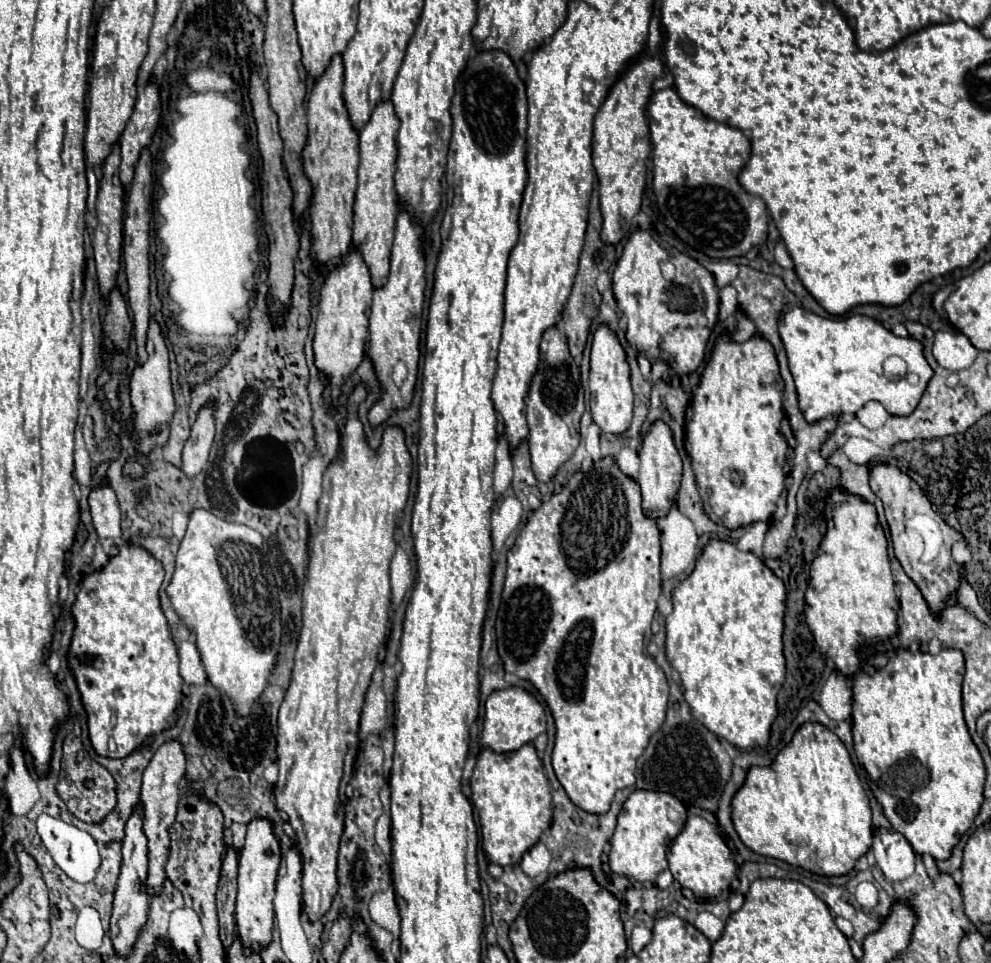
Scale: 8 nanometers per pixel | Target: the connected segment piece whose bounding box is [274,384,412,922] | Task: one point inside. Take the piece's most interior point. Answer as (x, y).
(346, 596)

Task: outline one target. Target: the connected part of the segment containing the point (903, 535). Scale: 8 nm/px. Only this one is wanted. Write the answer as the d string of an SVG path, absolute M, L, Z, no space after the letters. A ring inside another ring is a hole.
M874 466L870 472L870 488L884 504L894 554L900 566L922 592L930 612L934 616L940 616L940 612L946 608L946 600L958 592L962 580L962 564L952 558L952 544L958 540L964 542L966 538L956 528L948 526L938 512L934 512L922 488L898 466Z

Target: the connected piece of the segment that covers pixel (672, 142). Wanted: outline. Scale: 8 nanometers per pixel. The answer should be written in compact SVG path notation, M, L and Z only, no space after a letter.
M674 88L656 90L650 96L646 106L650 142L652 142L652 176L654 176L654 194L660 208L664 224L688 246L710 256L710 258L738 258L746 256L754 246L766 244L768 228L768 210L762 198L748 194L738 184L738 172L750 158L750 140L742 130L728 124L710 120L694 106L686 104Z

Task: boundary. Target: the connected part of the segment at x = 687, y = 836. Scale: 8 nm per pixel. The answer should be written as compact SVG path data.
M694 814L688 816L686 826L672 840L672 844L668 848L668 864L670 864L670 872L672 872L674 880L680 882L682 888L692 890L692 894L698 900L716 898L736 878L736 864L734 864L732 852L724 844L718 826L706 822L702 816L694 816Z

